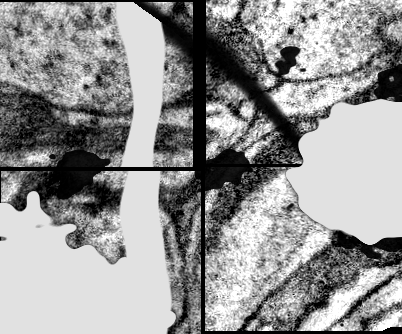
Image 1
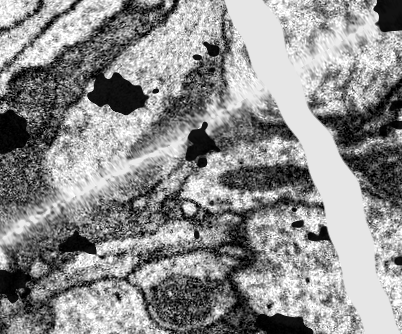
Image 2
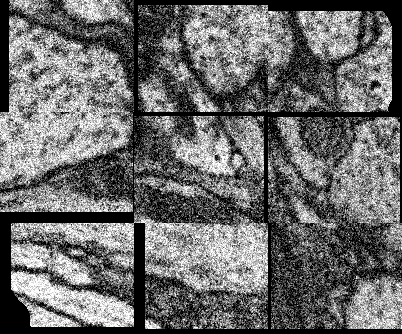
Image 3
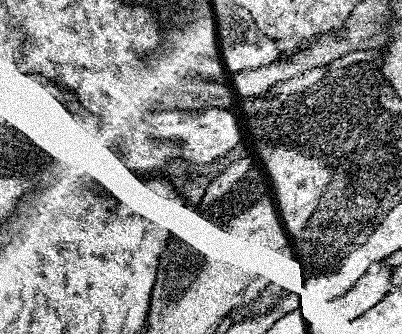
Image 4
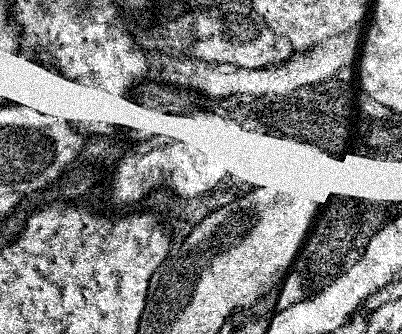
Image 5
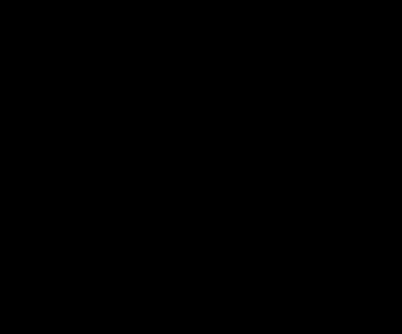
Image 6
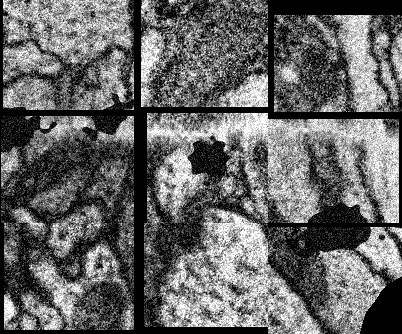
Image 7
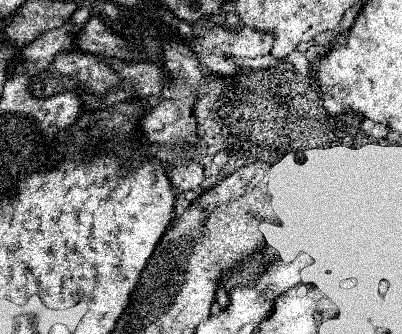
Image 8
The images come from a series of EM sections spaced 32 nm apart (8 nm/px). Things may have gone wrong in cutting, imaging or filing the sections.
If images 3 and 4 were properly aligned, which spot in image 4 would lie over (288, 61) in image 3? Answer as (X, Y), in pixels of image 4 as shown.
(159, 21)

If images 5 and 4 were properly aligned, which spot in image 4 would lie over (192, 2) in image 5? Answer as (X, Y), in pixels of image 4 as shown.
(193, 15)

